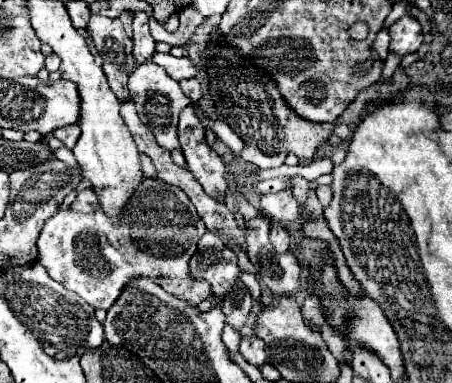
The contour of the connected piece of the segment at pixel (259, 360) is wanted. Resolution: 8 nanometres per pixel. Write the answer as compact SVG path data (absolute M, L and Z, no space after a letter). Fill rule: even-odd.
M242 337L242 343L240 343L240 349L238 349L238 351L242 353L242 357L244 357L248 363L252 363L252 365L256 365L256 367L260 367L260 365L266 363L264 343L262 343L260 339Z

